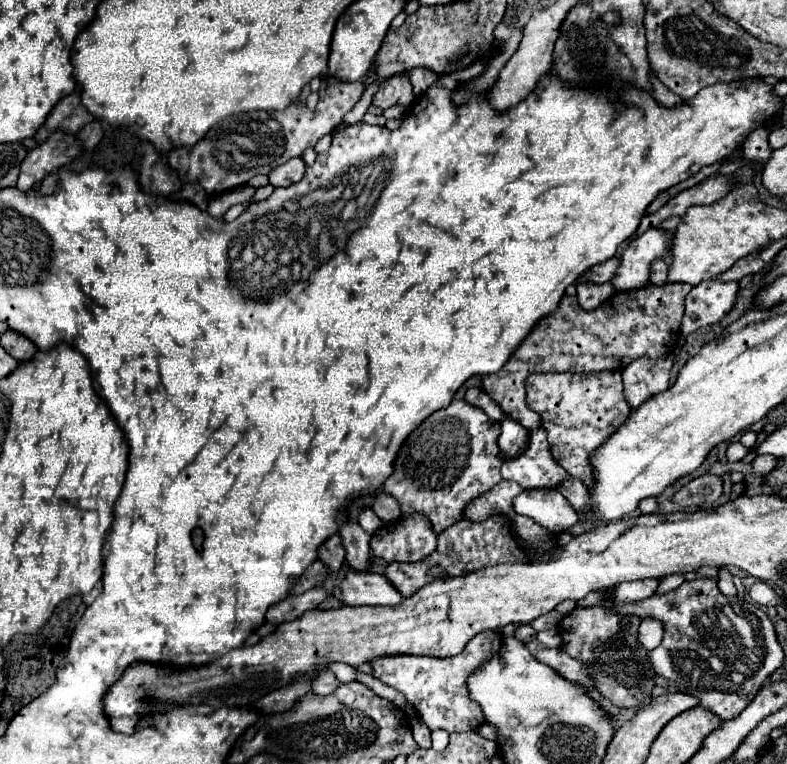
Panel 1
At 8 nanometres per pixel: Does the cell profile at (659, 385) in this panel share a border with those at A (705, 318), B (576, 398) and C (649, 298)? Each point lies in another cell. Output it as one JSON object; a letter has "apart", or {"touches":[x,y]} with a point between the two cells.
{"A":"apart","B":{"touches":[623,392]},"C":{"touches":[647,357]}}

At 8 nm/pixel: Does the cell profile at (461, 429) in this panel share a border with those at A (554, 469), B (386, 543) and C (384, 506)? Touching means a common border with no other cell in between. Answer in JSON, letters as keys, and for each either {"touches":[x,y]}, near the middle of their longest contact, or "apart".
{"A":{"touches":[500,468]},"B":{"touches":[426,517]},"C":{"touches":[394,499]}}

